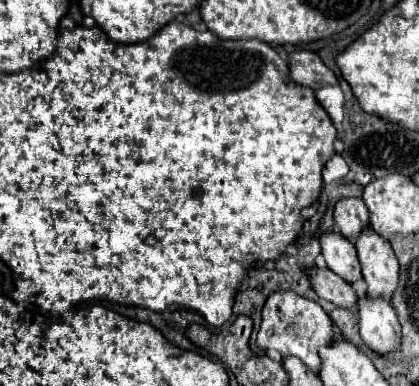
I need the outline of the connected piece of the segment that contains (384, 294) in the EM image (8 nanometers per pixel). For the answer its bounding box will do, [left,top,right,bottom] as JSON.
[355,228,399,300]

